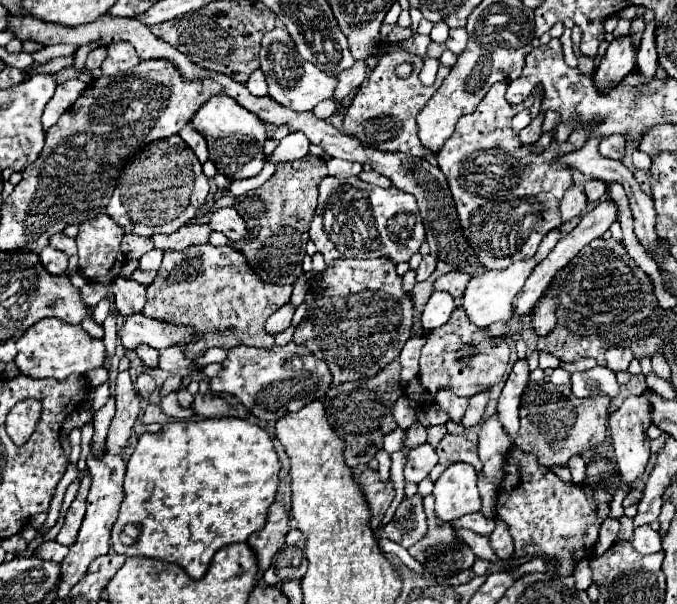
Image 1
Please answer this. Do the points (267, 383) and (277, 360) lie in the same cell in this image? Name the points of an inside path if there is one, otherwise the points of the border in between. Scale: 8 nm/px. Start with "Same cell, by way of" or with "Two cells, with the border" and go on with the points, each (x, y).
Same cell, by way of (271, 371)

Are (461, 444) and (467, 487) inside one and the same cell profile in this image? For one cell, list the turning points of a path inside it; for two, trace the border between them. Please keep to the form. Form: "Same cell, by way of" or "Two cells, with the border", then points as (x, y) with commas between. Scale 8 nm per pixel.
Two cells, with the border (434, 483), (451, 464), (457, 462), (469, 463), (479, 472)

